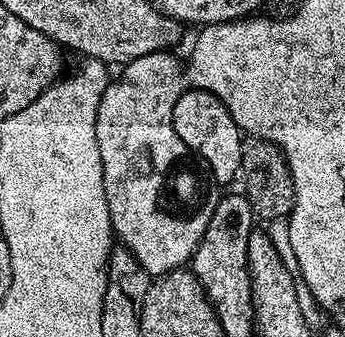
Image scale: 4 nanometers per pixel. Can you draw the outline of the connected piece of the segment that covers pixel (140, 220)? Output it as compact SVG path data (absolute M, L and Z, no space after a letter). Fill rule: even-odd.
M170 51L140 55L140 59L132 59L121 66L118 78L111 80L100 99L100 107L96 111L96 147L100 147L100 163L104 171L104 195L108 199L108 215L114 236L121 248L132 251L140 263L146 268L146 141L158 141L158 137L166 137L166 169L162 169L162 180L158 181L158 193L154 193L154 213L162 213L162 217L170 217L178 229L186 229L190 221L202 221L208 227L208 219L212 219L212 211L216 211L220 193L216 191L207 168L192 150L186 146L184 139L176 135L176 127L172 123L172 111L178 98L187 84L182 74L183 62L174 58Z

